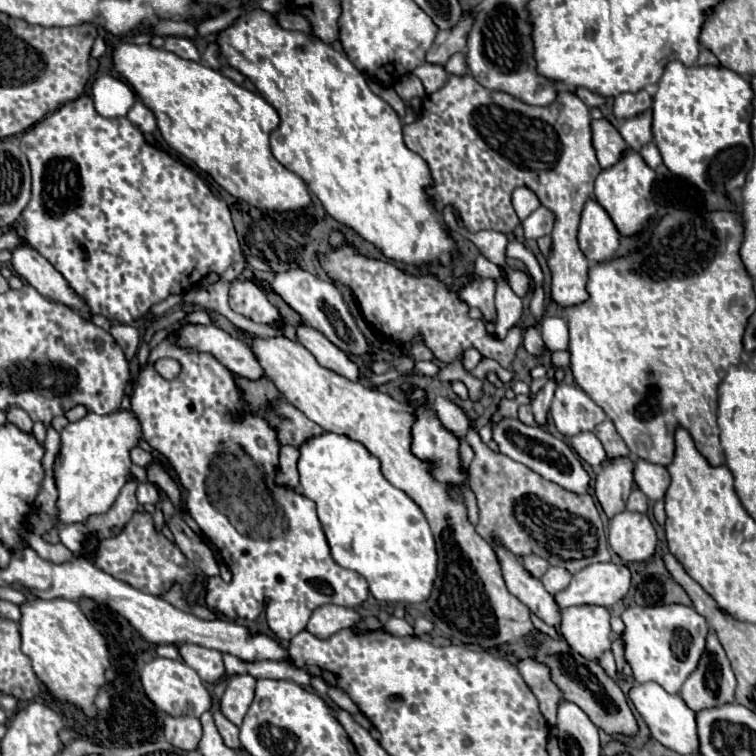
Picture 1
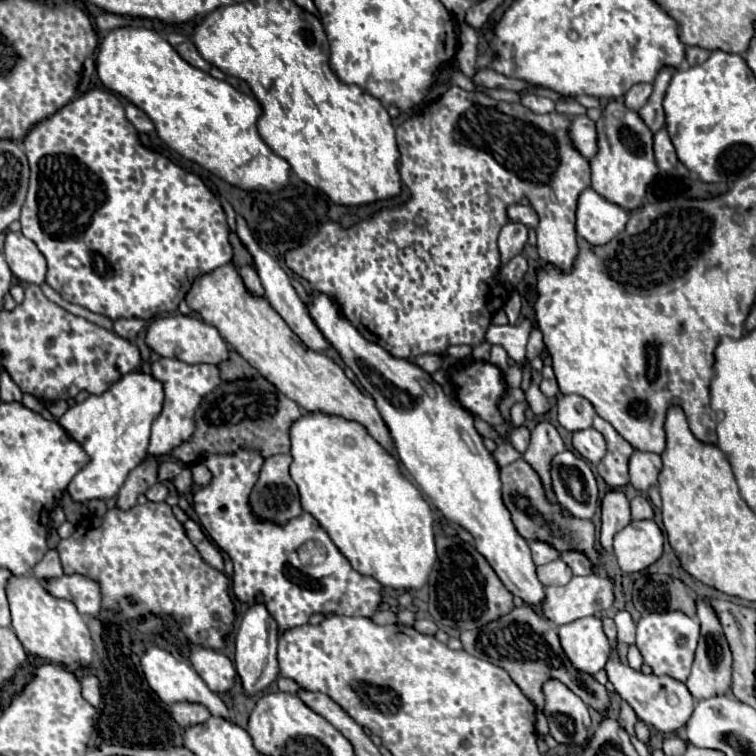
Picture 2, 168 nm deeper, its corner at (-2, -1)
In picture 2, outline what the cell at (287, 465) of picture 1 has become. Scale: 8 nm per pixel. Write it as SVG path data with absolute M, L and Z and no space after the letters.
M276 454L264 460L248 500L258 520L284 526L302 514L298 488L288 474L290 462L290 454Z

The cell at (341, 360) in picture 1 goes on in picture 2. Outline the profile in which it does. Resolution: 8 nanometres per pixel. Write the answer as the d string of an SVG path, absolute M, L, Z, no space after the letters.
M236 216L236 234L238 234L238 238L242 240L242 244L246 246L246 250L250 252L250 256L252 256L252 260L254 260L256 274L258 274L258 278L260 278L260 284L262 284L264 294L266 294L268 302L272 304L272 308L284 318L284 322L290 326L290 330L292 330L308 348L312 348L312 350L316 350L316 352L324 352L324 350L328 348L328 342L326 342L326 338L322 336L322 332L318 330L318 326L316 326L316 322L312 320L312 316L308 314L308 308L304 306L304 302L298 298L294 286L290 284L288 274L280 268L280 264L278 264L276 258L272 258L266 250L262 250L262 248L258 246L258 242L254 240L254 236L252 236L252 232L250 232L250 228L248 228L248 224L246 224L246 220L244 220L242 216Z

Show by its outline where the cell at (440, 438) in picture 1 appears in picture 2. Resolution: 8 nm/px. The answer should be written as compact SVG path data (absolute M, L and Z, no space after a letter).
M312 296L308 312L324 338L328 338L338 350L344 364L352 368L358 382L374 398L376 408L388 426L398 458L428 500L448 522L462 526L474 536L474 548L488 560L502 584L514 596L520 596L526 604L542 604L544 586L536 576L528 542L520 538L508 508L502 502L500 466L486 450L482 436L476 432L472 414L454 406L442 386L420 366L410 360L394 358L382 346L364 340L340 314L332 296Z

